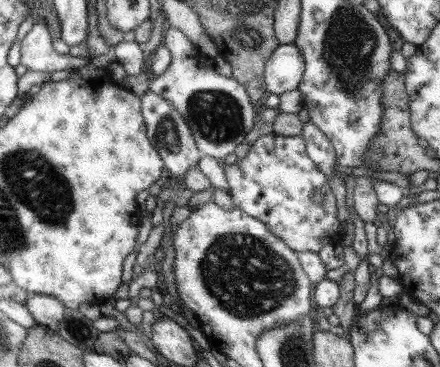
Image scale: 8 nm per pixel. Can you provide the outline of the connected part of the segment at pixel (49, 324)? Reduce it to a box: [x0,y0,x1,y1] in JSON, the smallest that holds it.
[25,294,65,333]

